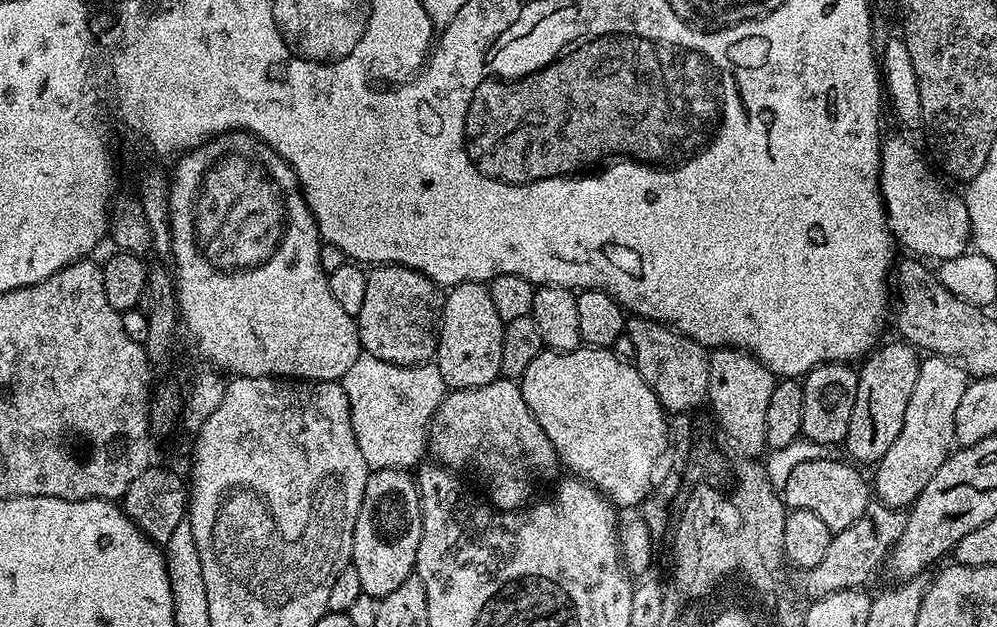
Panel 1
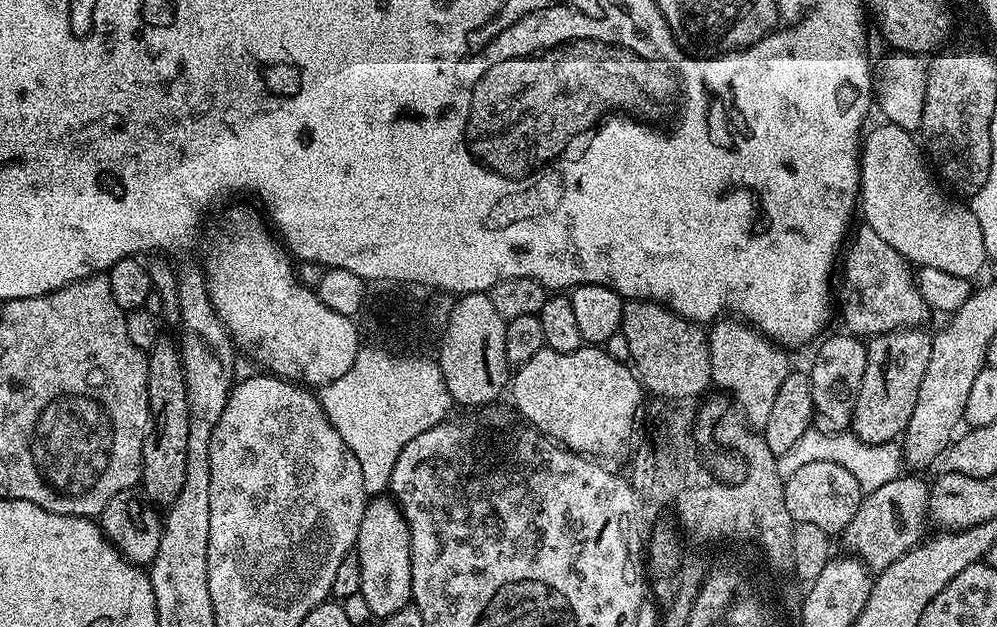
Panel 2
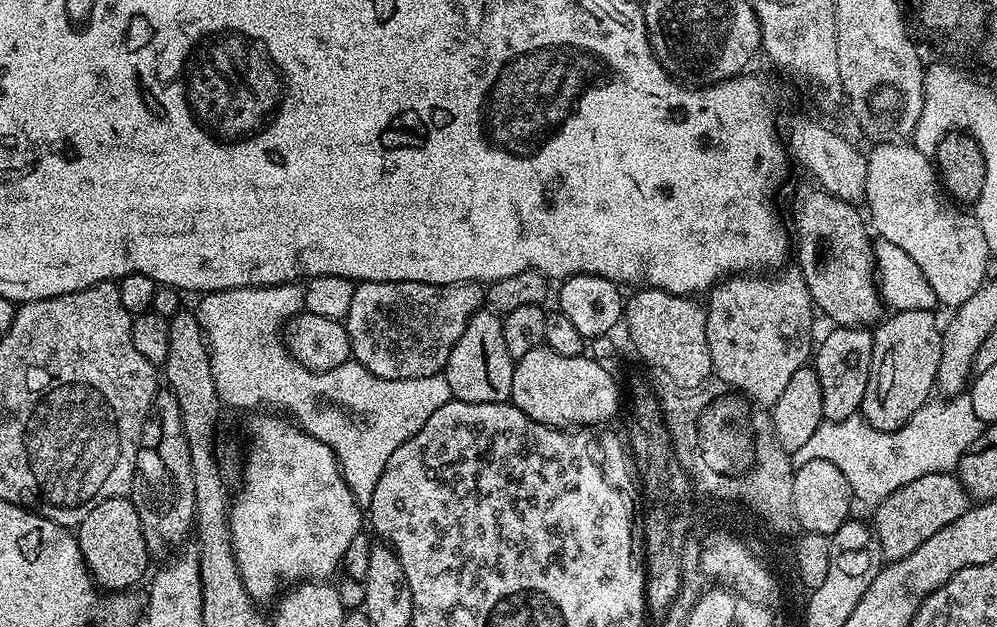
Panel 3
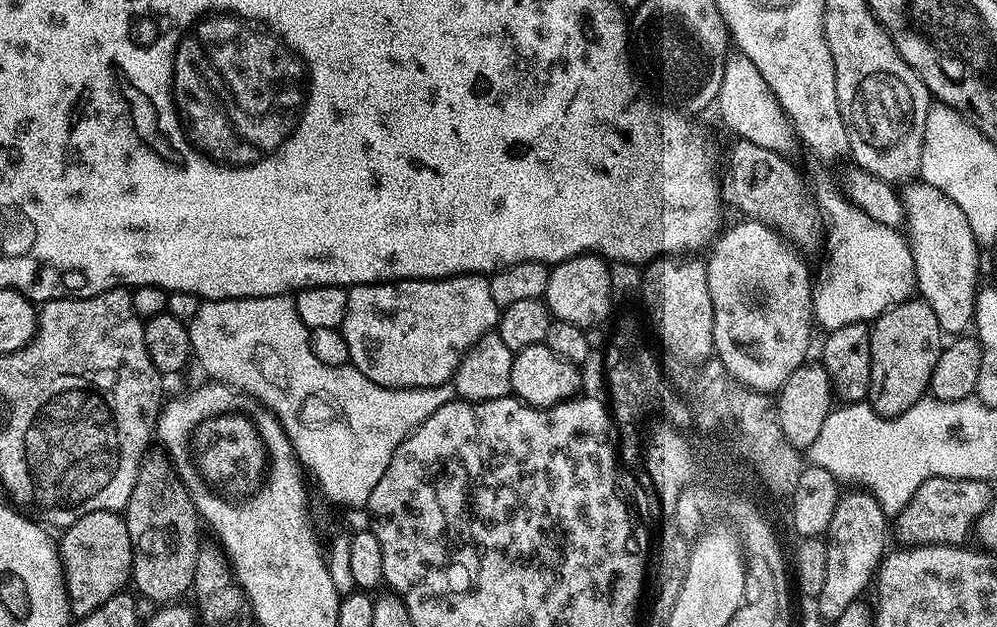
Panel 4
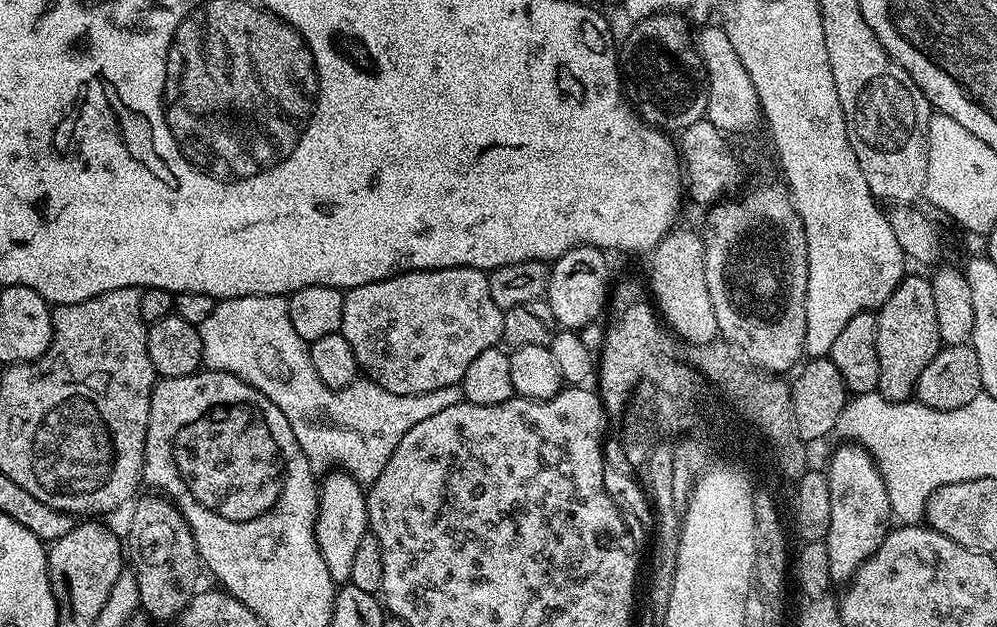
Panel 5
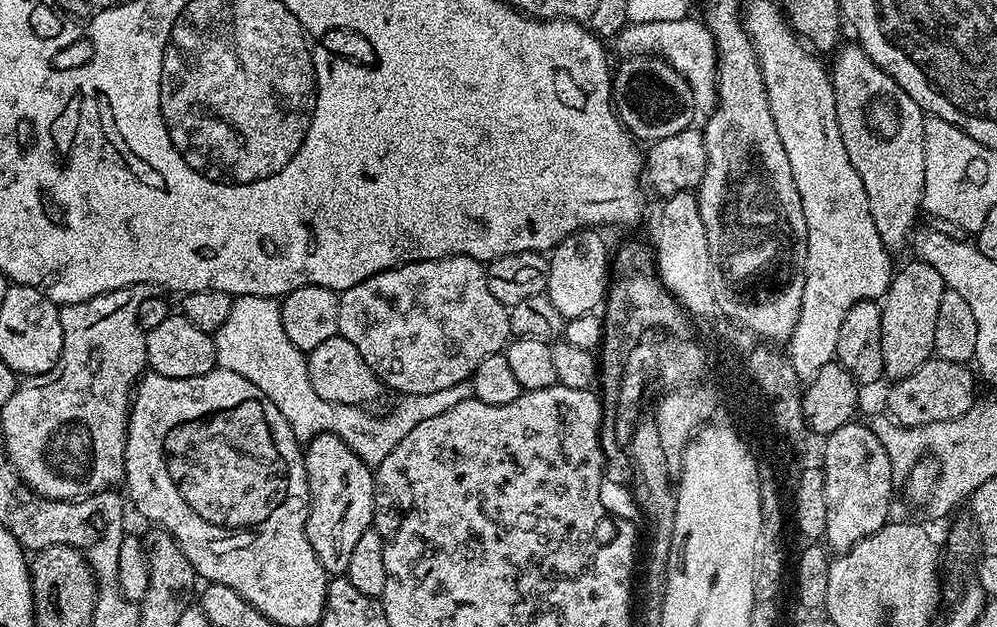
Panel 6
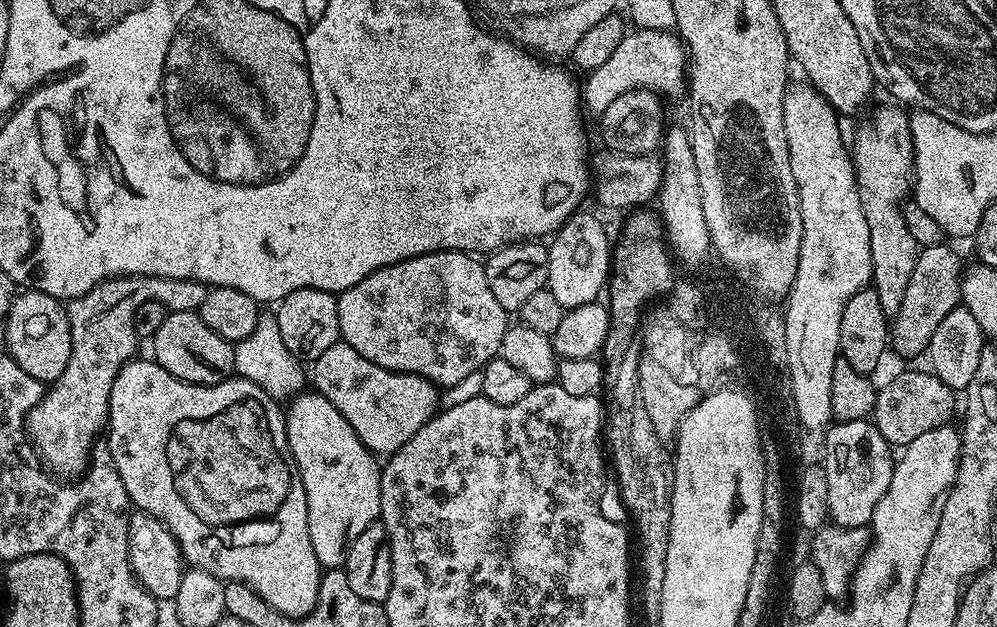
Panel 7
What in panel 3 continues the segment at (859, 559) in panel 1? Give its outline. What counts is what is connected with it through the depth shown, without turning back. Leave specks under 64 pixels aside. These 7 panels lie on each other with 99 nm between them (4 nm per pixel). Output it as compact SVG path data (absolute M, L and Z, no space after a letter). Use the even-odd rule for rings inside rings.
M952 472L922 474L922 478L906 482L906 486L894 490L874 508L876 512L874 531L880 538L880 552L885 561L906 558L906 554L918 550L918 546L922 546L926 538L938 534L942 526L950 526L950 522L954 522L954 518L961 516L969 506L969 494Z

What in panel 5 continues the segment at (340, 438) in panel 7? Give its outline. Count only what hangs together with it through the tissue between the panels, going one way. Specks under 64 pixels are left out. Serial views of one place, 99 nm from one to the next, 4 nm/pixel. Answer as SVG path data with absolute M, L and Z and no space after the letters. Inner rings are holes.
M332 470L318 488L320 504L316 508L316 541L322 559L326 561L326 570L337 585L343 586L350 581L350 570L354 563L354 553L358 551L358 542L369 531L368 501L365 489L357 480L353 480L343 470Z

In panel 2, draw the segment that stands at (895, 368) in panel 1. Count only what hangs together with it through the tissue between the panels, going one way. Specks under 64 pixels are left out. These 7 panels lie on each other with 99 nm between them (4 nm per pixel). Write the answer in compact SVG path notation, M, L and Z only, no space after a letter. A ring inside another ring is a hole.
M923 327L896 328L867 341L866 374L862 374L862 390L858 390L850 429L852 435L862 442L891 444L903 437L908 429L910 414L914 414L914 402L918 402L922 374L926 374L930 362L932 336L924 331Z

